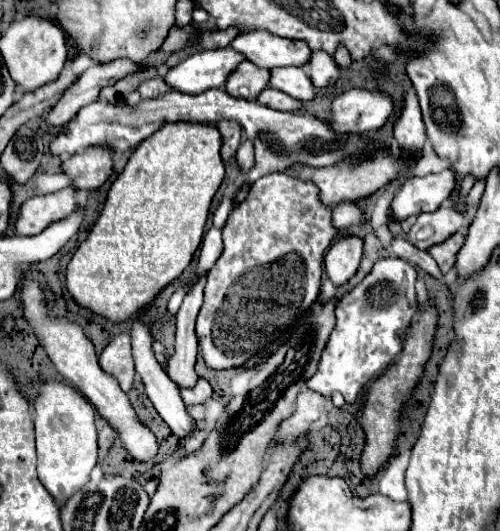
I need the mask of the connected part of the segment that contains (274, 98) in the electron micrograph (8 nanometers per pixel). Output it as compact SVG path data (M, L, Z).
M266 87L266 89L256 97L256 101L258 101L260 105L266 105L266 107L272 107L272 109L278 109L278 111L296 111L296 109L302 107L300 101L296 101L296 99L292 99L290 95L282 93L282 91L276 91L276 89L272 89L272 87Z

